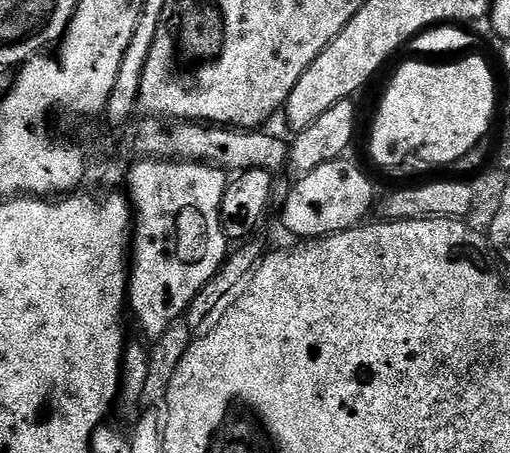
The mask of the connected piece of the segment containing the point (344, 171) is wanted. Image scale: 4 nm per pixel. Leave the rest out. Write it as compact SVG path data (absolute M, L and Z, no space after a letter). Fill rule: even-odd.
M340 160L321 164L321 168L304 174L298 179L300 182L288 194L287 200L283 204L283 226L289 233L296 234L299 240L327 238L330 234L351 230L366 219L363 217L370 212L371 205L375 202L375 190L371 187L370 180L363 175L362 168L347 161Z

